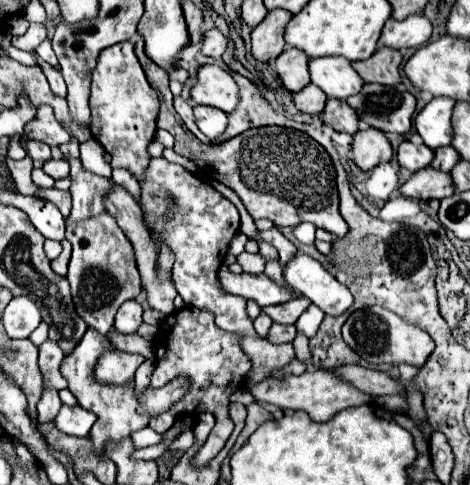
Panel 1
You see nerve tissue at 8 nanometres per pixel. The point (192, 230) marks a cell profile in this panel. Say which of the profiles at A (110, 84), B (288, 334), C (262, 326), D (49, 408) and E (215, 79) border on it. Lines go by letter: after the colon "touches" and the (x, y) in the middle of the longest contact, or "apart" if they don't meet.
A: touches (145, 168)
B: touches (278, 343)
C: touches (257, 332)
D: apart
E: apart

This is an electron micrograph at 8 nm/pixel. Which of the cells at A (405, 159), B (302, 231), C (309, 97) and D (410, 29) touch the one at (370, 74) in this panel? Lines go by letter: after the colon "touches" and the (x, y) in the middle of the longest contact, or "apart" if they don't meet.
A: apart
B: apart
C: apart
D: touches (389, 47)

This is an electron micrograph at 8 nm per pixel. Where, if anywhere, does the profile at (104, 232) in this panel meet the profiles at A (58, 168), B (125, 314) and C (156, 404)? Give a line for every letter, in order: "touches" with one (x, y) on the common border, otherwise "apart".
A: apart
B: touches (119, 308)
C: touches (97, 331)

